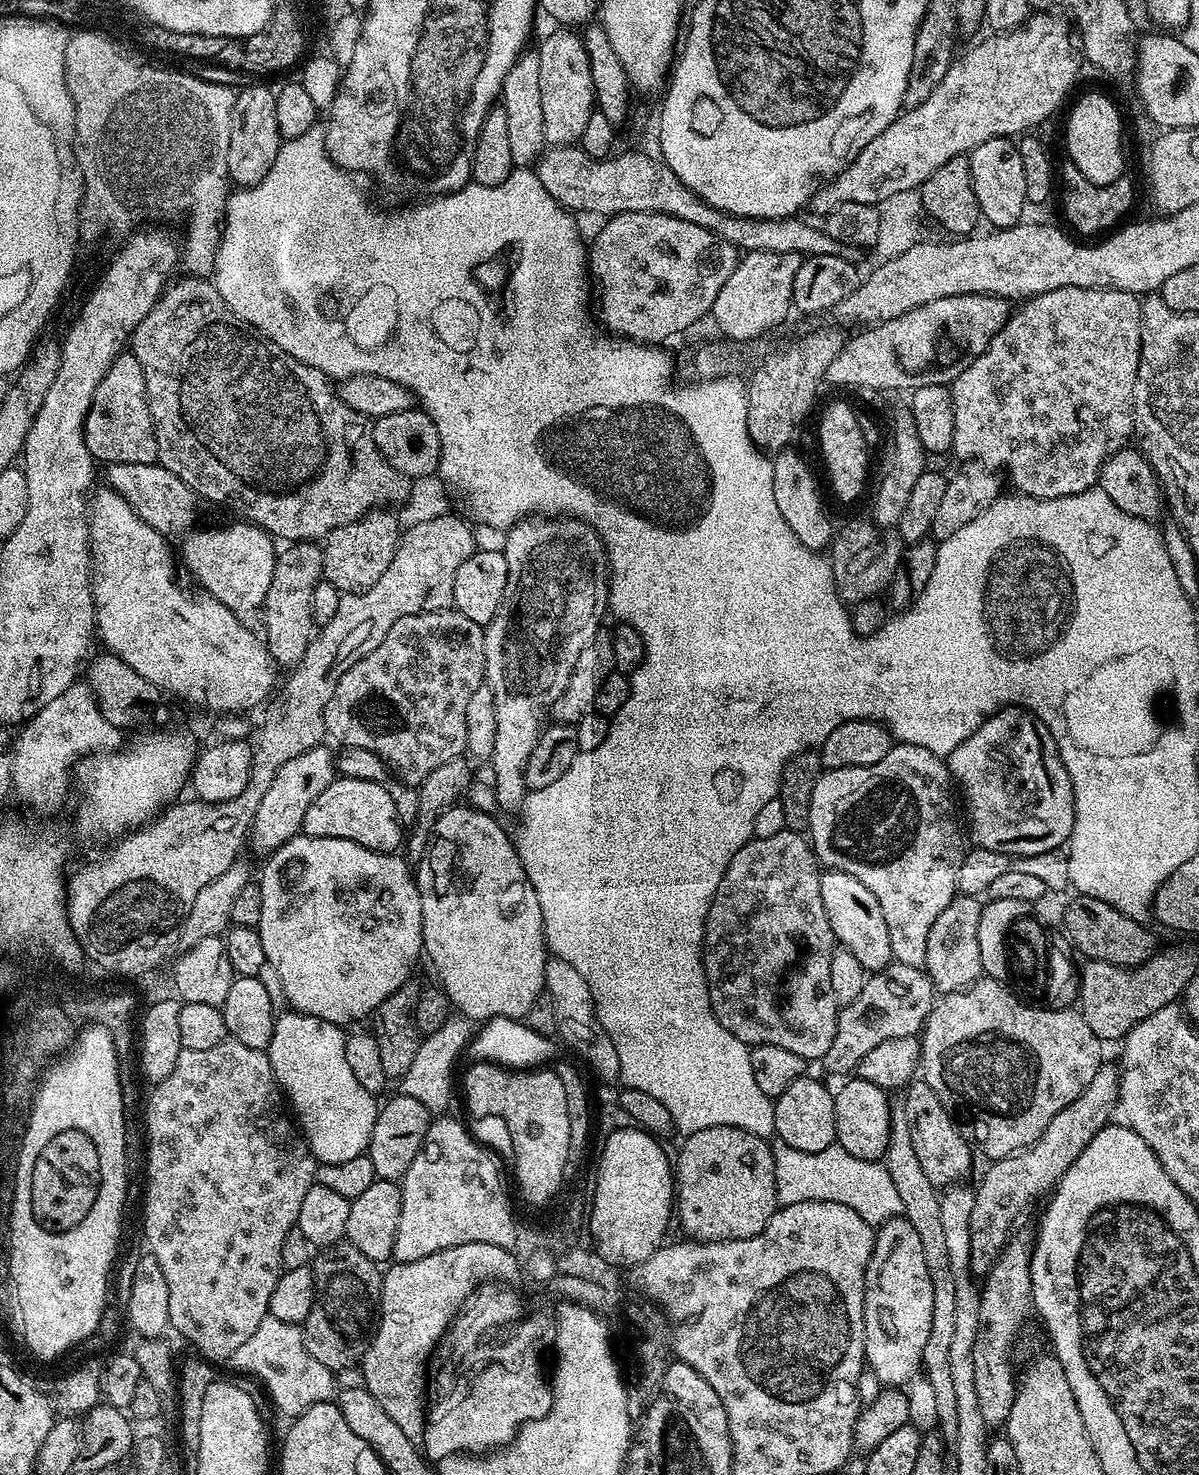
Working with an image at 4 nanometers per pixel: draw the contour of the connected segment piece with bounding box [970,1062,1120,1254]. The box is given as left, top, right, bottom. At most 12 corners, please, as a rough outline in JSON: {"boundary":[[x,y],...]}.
{"boundary":[[1120,1070],[1050,1118],[1030,1147],[987,1166],[970,1210],[973,1253],[1051,1193],[1118,1108]]}

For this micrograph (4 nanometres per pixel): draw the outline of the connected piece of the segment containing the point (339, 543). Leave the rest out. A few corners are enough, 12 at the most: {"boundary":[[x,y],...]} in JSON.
{"boundary":[[377,506],[322,540],[324,575],[342,594],[386,574],[400,520]]}

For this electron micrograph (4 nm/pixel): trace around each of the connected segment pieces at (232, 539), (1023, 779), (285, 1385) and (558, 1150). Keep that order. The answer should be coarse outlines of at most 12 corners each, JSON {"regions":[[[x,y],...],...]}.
{"regions":[[[247,522],[189,531],[180,556],[231,612],[263,605],[278,548]],[[1015,706],[946,757],[975,847],[1044,858],[1074,830],[1050,730]],[[268,1317],[230,1364],[287,1418],[336,1399],[298,1324]],[[476,1062],[464,1096],[508,1127],[521,1197],[555,1188],[568,1143],[552,1070]]]}

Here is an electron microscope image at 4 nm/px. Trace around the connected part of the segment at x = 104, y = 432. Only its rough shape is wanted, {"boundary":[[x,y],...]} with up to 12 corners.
{"boundary":[[121,354],[84,420],[88,453],[154,464],[156,431],[137,356]]}

